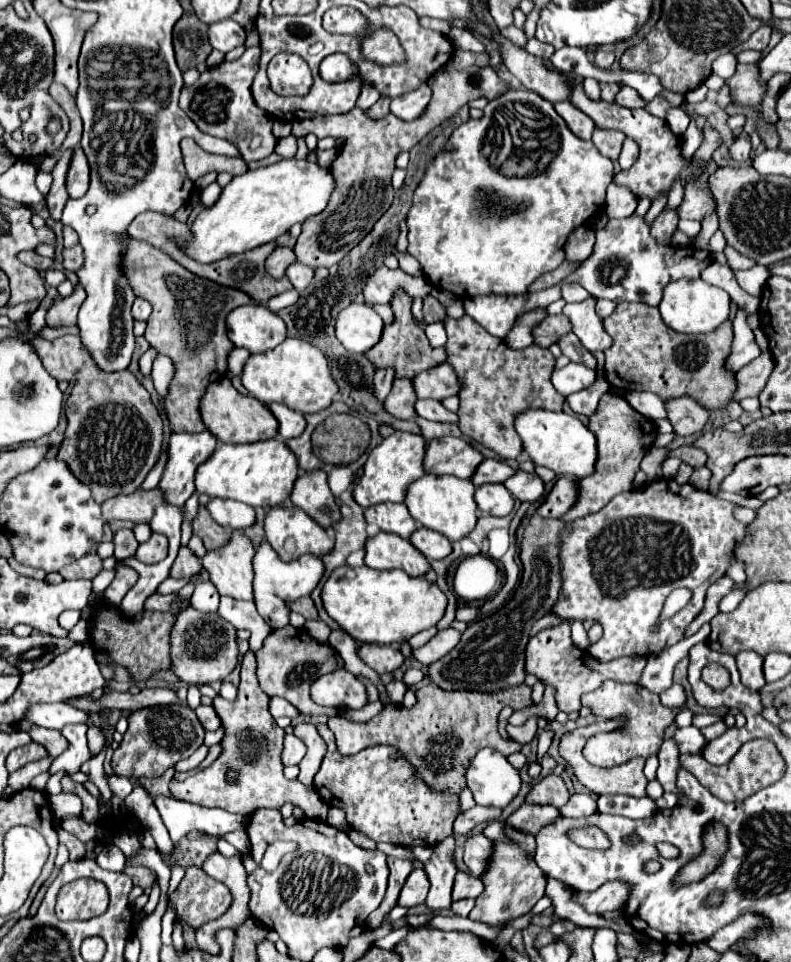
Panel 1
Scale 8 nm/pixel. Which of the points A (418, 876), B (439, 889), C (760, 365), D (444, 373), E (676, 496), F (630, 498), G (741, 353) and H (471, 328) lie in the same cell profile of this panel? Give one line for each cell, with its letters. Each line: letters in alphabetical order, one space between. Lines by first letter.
A
B
C
D
E F
G
H

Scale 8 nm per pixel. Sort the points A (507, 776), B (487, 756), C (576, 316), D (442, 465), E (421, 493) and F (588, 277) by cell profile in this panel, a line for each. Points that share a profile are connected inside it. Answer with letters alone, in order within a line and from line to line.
A B
C
D
E
F

